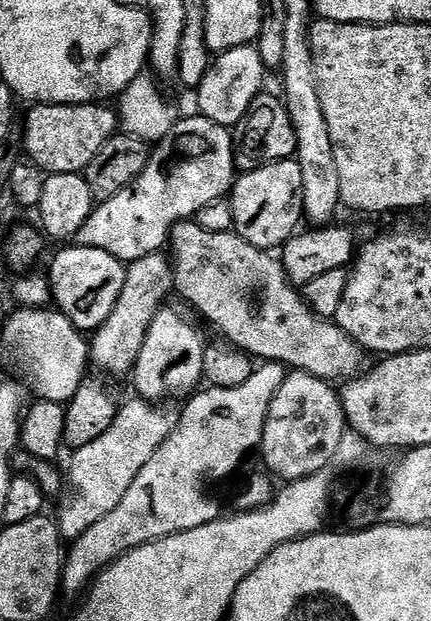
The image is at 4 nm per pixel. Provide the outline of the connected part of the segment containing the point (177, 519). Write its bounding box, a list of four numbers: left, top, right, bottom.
[62,361,284,596]

